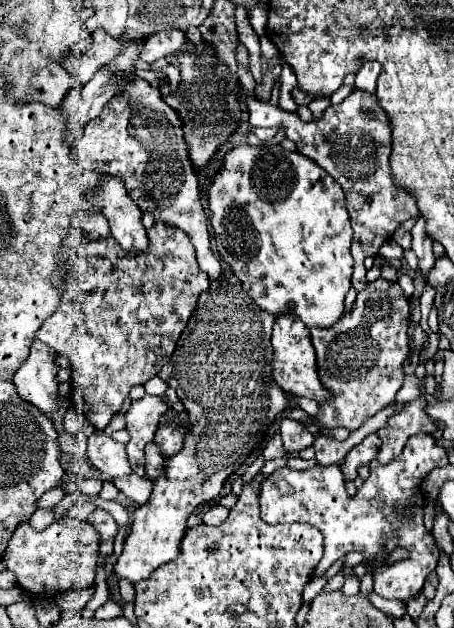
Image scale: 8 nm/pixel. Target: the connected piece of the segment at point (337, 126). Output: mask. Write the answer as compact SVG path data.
M352 92L342 104L330 106L326 108L326 112L322 114L320 120L312 120L312 122L302 122L298 118L296 112L286 112L282 108L276 108L268 102L260 102L260 100L252 100L247 97L247 106L249 111L248 123L251 128L268 128L269 126L280 126L286 130L286 138L290 138L296 146L298 152L308 156L310 160L314 160L320 168L324 168L344 190L346 196L346 208L350 214L350 222L352 222L352 258L354 258L354 274L352 274L352 286L360 292L366 286L366 268L364 268L364 260L368 256L378 256L380 246L392 238L394 230L408 220L410 216L418 216L418 208L414 198L402 190L394 186L392 180L392 172L390 172L390 120L388 114L380 108L378 100L374 94L368 92Z

